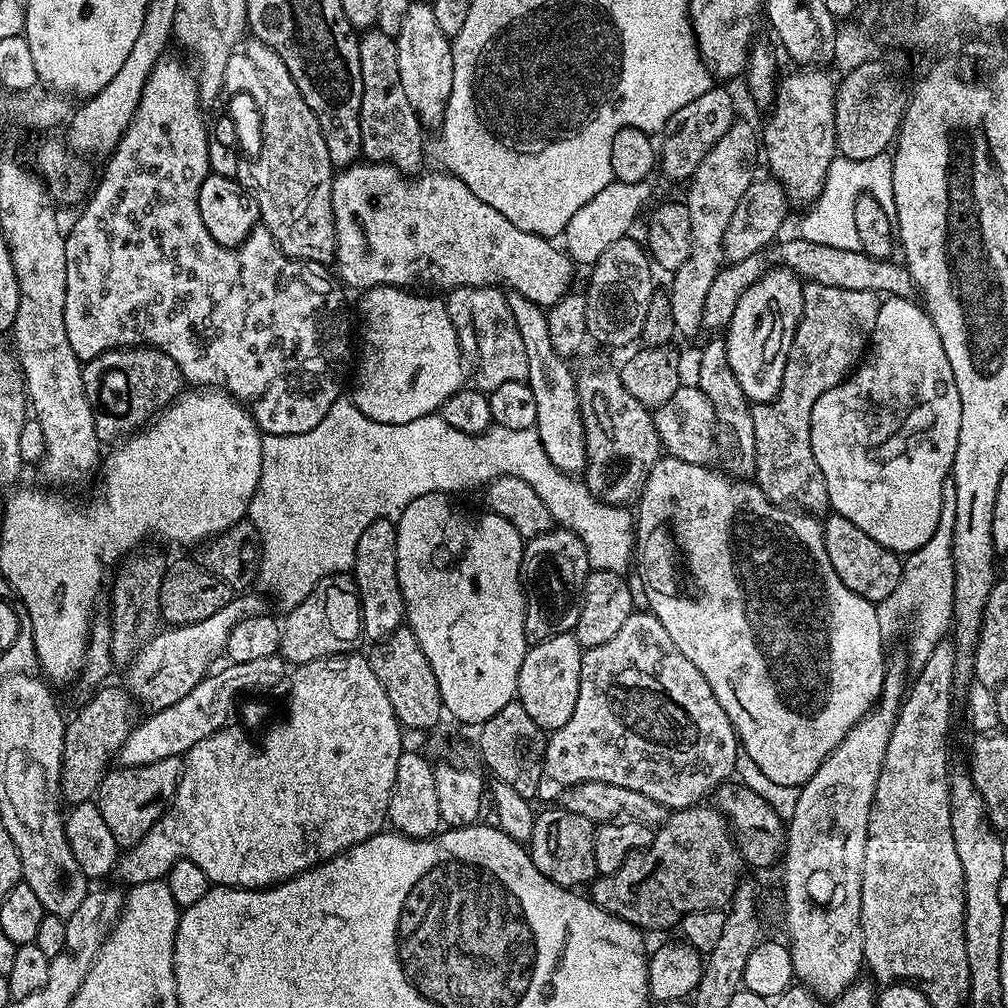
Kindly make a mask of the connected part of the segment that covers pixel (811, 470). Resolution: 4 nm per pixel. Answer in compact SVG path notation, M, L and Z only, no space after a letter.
M815 282L804 284L804 305L798 330L794 334L794 342L790 346L790 354L786 362L786 374L782 378L779 403L800 404L800 432L764 432L756 433L756 474L755 483L766 494L766 498L775 504L783 504L785 508L794 508L809 514L820 514L823 508L829 507L826 494L826 478L822 478L822 470L818 470L818 462L814 462L814 450L810 446L810 414L814 410L814 402L826 394L834 386L838 386L861 363L866 349L872 339L874 322L878 322L878 310L882 300L875 292L866 290L842 290L838 286L824 286Z

